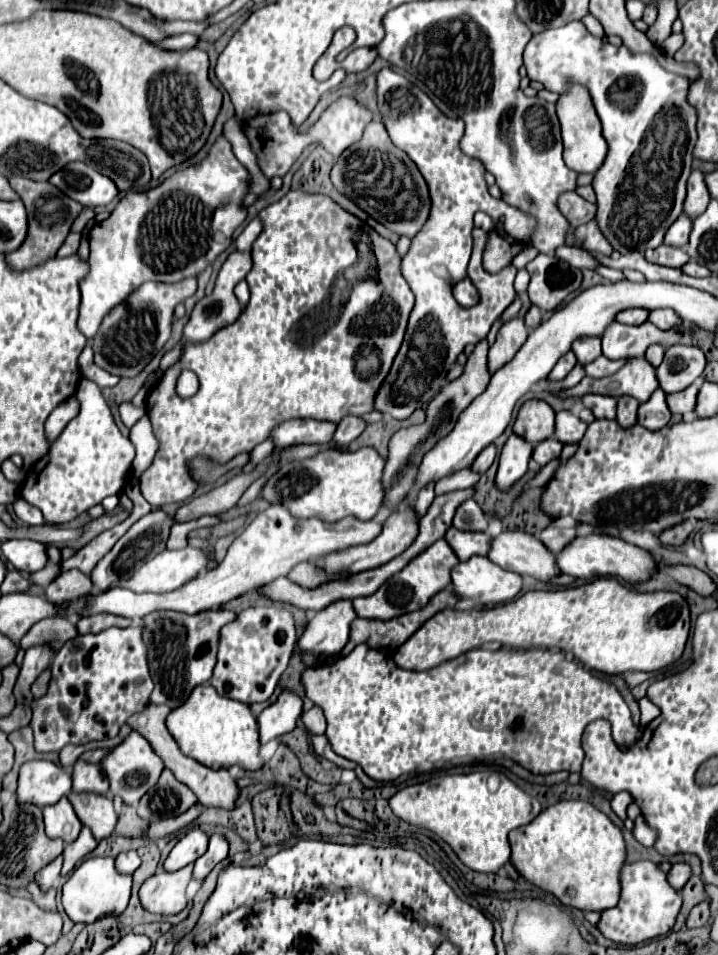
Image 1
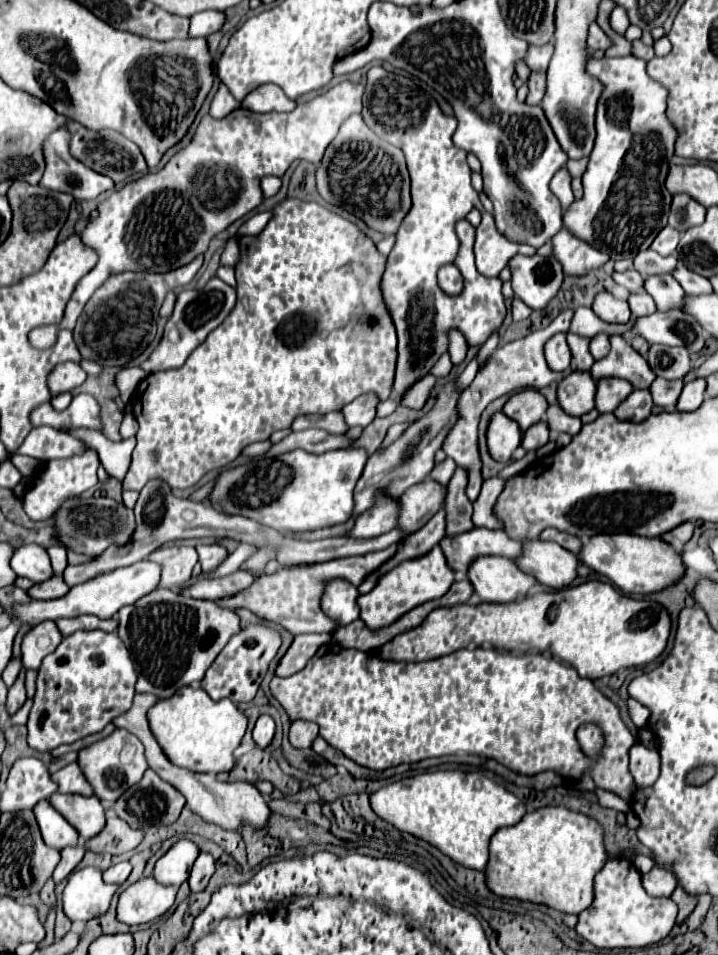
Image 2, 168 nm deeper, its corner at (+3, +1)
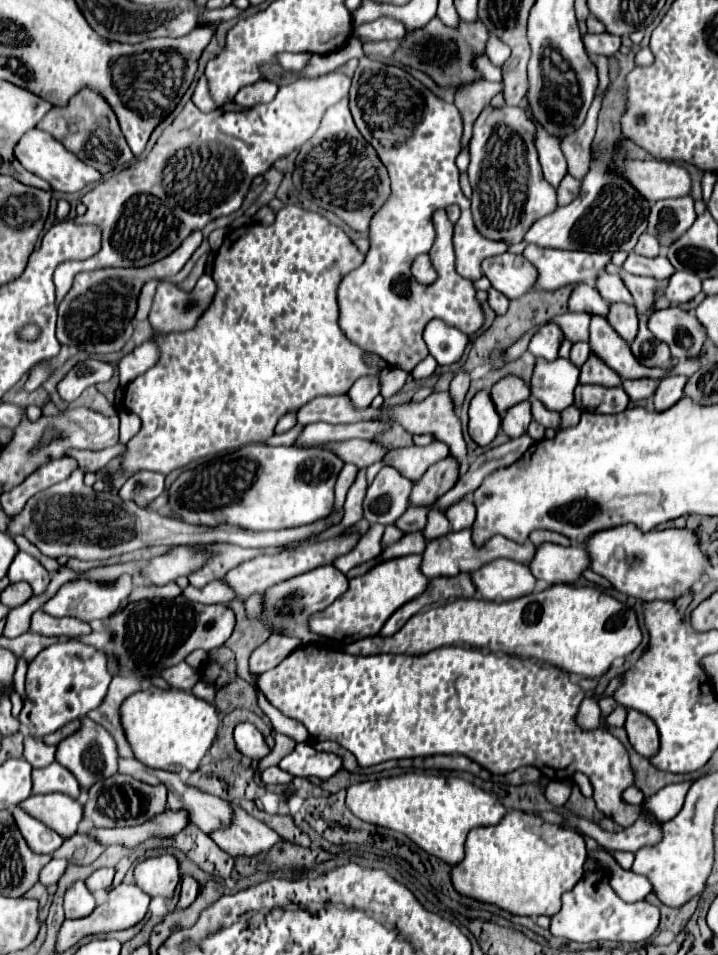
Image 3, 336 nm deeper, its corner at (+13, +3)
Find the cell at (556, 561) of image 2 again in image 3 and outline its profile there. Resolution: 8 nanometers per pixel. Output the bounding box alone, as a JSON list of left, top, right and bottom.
[528,542,588,584]

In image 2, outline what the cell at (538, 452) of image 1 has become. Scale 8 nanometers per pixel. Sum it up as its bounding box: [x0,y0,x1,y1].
[520,420,548,450]

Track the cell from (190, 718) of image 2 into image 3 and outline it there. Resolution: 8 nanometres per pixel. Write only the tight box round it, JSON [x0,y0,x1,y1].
[120,686,222,772]

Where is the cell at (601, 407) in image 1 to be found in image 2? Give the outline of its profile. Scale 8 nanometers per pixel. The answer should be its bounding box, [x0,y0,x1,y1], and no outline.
[558,372,596,416]

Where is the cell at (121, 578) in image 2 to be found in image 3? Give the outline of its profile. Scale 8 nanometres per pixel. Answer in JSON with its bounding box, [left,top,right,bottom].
[42,576,132,624]

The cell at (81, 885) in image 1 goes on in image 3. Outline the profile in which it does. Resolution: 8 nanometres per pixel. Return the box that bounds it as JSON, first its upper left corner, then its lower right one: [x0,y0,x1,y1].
[64,880,94,918]

